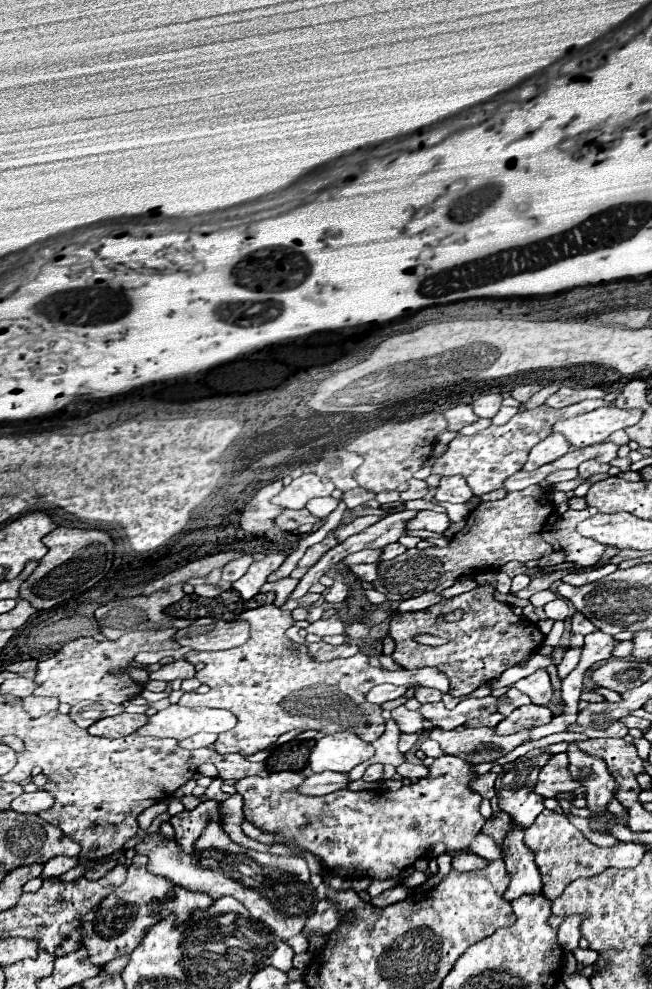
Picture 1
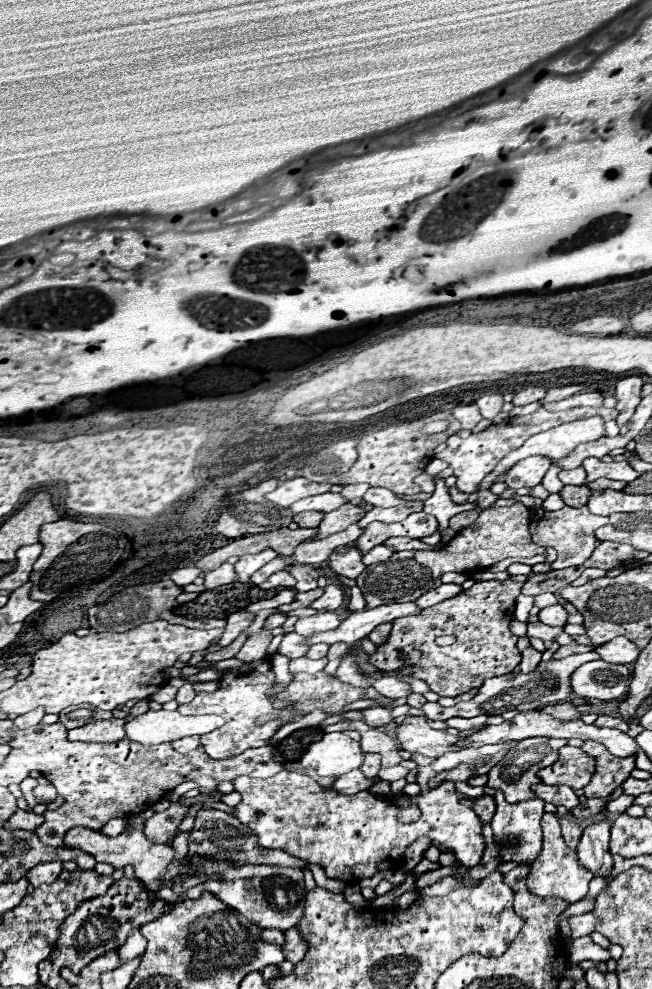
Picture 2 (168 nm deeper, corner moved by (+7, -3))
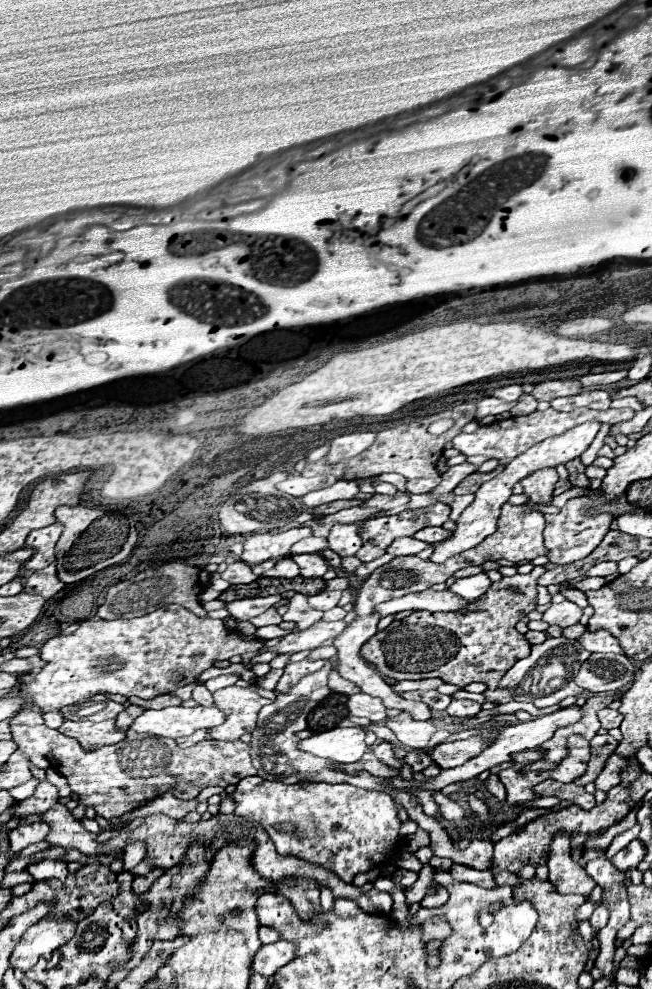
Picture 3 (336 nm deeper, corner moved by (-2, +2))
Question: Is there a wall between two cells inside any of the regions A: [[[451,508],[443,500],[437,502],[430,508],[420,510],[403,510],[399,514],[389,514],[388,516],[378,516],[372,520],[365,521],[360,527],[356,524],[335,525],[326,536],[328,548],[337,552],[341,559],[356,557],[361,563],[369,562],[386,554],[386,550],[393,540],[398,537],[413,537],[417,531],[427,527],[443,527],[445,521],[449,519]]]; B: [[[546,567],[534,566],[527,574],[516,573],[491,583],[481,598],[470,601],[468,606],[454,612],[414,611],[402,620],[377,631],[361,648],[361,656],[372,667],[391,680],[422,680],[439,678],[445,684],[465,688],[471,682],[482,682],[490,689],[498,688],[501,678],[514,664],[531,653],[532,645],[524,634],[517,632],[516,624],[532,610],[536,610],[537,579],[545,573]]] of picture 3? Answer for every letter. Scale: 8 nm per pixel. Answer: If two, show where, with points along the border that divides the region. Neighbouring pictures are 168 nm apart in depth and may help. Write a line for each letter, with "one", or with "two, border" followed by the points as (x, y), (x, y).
A: two, border (358, 527), (357, 532), (362, 539), (362, 543), (355, 554), (356, 556)
B: one

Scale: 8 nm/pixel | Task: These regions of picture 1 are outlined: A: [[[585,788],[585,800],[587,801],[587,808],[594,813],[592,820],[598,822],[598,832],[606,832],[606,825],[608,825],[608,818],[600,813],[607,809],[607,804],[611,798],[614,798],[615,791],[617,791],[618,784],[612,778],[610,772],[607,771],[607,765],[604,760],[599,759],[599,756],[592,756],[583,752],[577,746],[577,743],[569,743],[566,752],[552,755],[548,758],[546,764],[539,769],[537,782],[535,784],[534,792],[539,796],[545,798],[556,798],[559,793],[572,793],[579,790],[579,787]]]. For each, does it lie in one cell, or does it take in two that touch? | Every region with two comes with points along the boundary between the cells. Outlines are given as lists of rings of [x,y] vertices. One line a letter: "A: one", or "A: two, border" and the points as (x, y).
A: two, border (566, 752), (568, 772), (580, 785)

